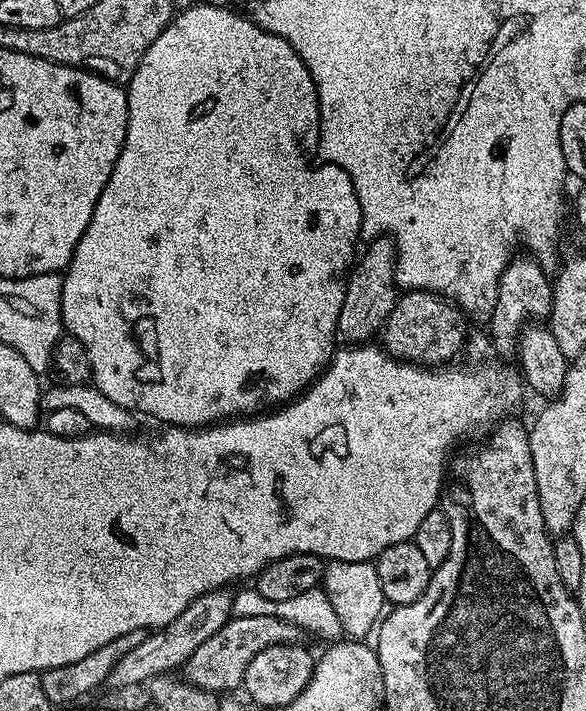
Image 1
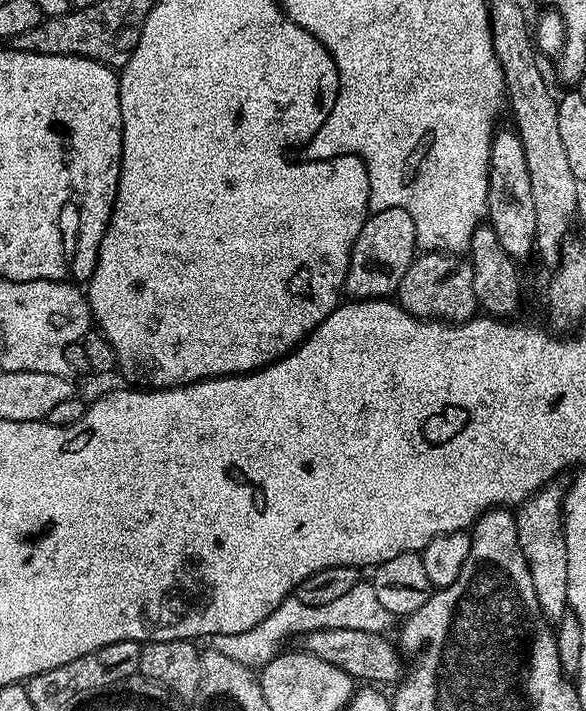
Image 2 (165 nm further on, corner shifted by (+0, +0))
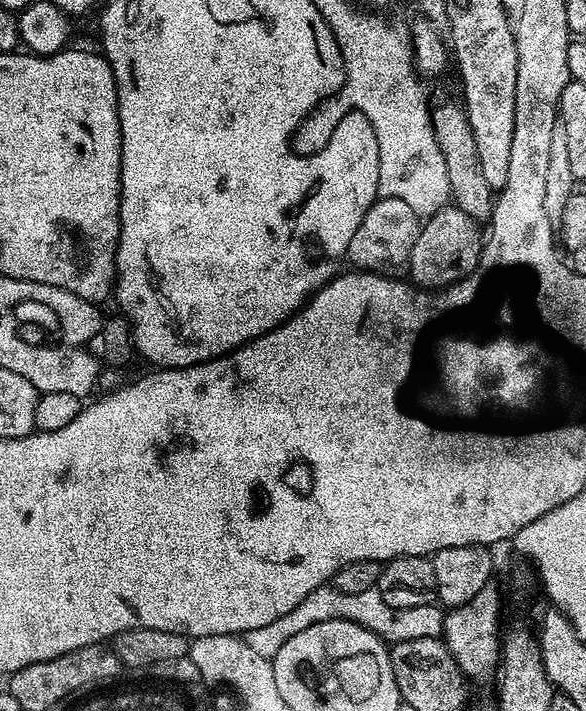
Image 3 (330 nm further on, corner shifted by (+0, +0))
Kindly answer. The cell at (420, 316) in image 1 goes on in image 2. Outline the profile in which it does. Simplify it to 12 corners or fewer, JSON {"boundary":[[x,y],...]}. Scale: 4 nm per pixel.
{"boundary":[[417,255],[395,299],[419,320],[478,312],[471,263]]}

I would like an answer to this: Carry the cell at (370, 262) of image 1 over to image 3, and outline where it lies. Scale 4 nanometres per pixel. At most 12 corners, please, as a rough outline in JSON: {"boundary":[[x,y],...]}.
{"boundary":[[380,196],[350,238],[362,272],[396,274],[418,242],[422,217]]}

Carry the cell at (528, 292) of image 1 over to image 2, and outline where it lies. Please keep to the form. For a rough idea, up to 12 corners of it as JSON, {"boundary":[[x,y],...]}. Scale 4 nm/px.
{"boundary":[[515,130],[492,137],[486,220],[511,260],[536,247]]}

